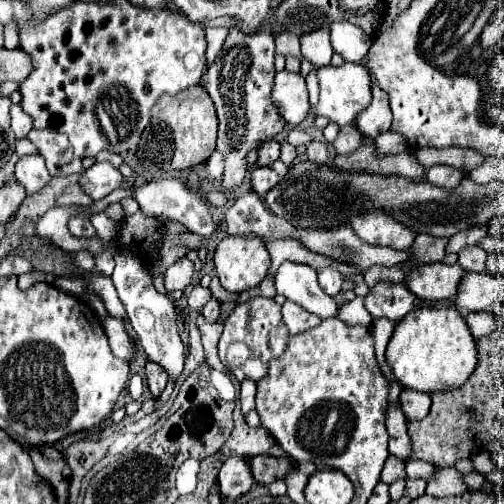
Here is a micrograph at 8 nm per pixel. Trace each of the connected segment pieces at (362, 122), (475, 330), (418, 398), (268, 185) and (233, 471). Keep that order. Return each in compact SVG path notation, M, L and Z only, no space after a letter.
M376 81L372 83L372 105L366 109L366 113L360 113L360 117L356 117L354 125L368 139L376 139L380 133L386 133L390 129L392 111L388 105L388 95L376 85Z
M468 313L466 323L468 323L474 339L492 335L500 327L500 319L494 313Z
M402 389L400 405L402 405L402 413L406 415L408 421L420 421L430 411L430 395L428 393L416 393L412 389Z
M256 167L252 171L252 189L264 197L276 183L280 181L280 177L270 169L270 167Z
M230 457L224 461L220 475L218 475L218 485L220 485L222 497L238 499L240 495L248 493L252 483L254 483L254 477L252 477L252 467L250 467L248 459Z

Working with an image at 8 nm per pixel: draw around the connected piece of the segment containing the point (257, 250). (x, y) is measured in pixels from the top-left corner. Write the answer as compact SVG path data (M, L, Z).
M224 237L216 247L214 267L226 291L242 293L266 277L270 257L258 237Z

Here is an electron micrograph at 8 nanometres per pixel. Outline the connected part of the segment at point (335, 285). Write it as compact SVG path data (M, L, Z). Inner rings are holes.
M326 267L326 269L318 271L318 283L320 283L320 287L322 287L330 297L334 297L334 295L338 295L338 293L340 293L342 275L340 275L336 269Z

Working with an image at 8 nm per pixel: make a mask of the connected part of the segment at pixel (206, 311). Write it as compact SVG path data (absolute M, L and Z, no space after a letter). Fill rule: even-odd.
M210 299L204 307L202 307L202 315L206 321L216 323L220 319L220 303L216 299Z

